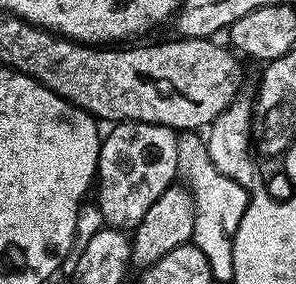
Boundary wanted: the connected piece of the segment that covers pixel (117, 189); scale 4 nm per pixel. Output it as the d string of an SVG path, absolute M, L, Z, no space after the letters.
M119 121L113 126L110 134L102 137L102 146L98 152L98 171L96 174L96 204L102 212L102 220L107 226L115 229L133 230L134 226L144 219L148 207L168 191L170 185L175 184L180 173L178 164L179 134L173 129L160 123L144 121Z

